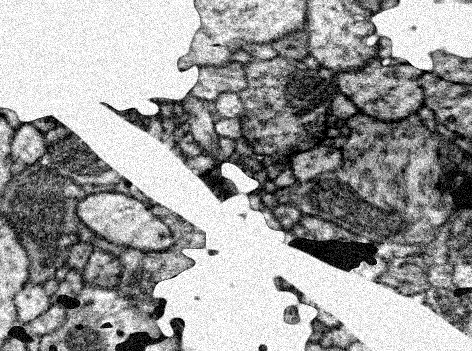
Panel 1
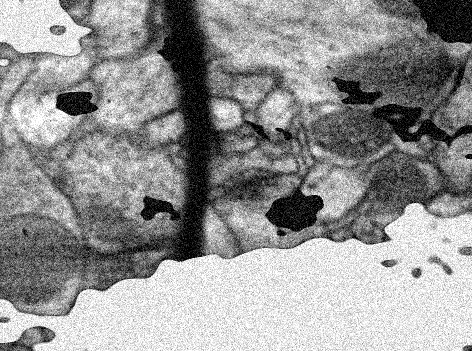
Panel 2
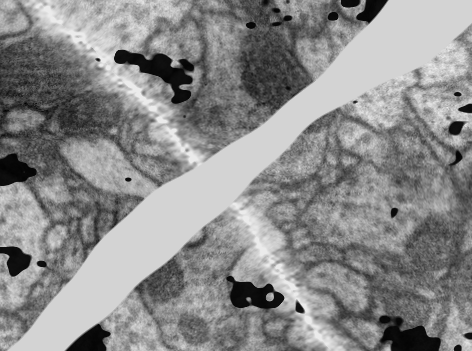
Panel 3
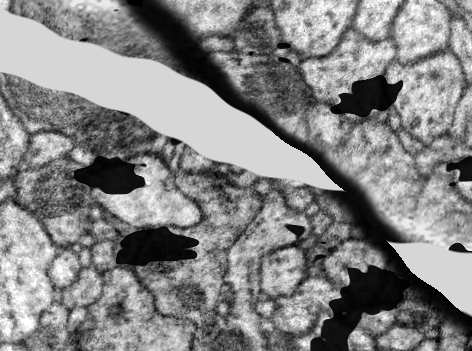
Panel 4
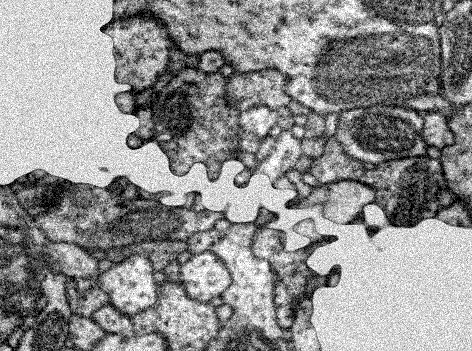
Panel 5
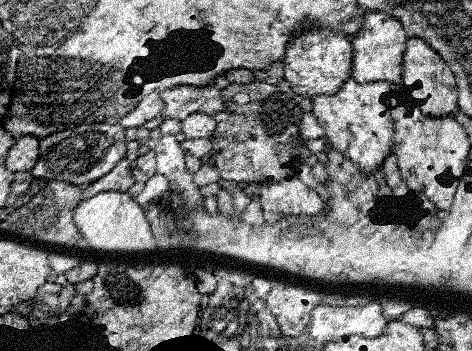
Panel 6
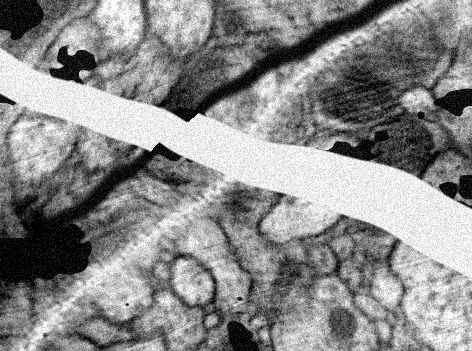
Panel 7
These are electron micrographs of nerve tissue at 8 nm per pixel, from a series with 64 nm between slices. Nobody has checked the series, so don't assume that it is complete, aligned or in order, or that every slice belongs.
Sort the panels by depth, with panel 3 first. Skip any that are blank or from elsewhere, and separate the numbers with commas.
3, 4, 2, 7, 1, 6, 5

